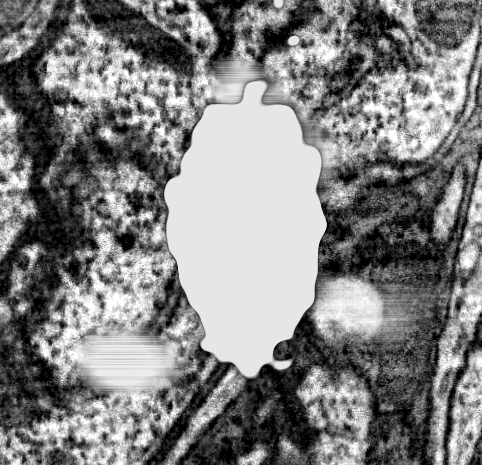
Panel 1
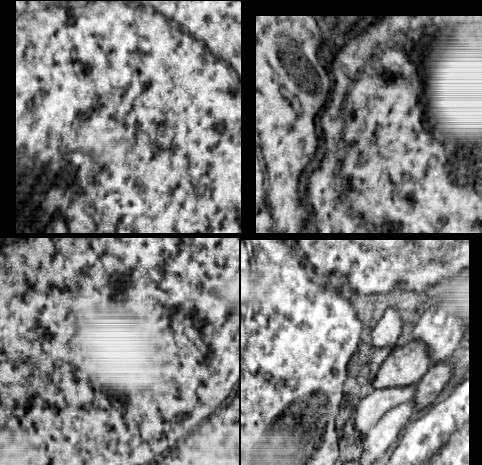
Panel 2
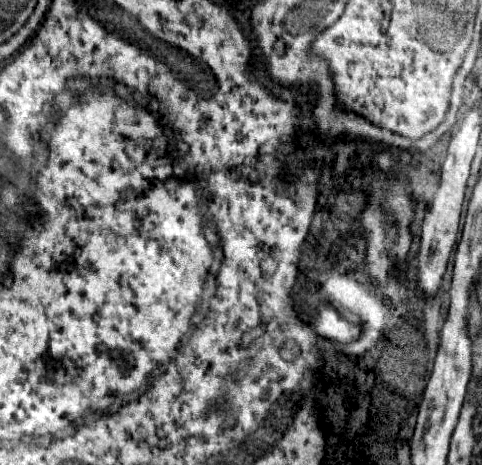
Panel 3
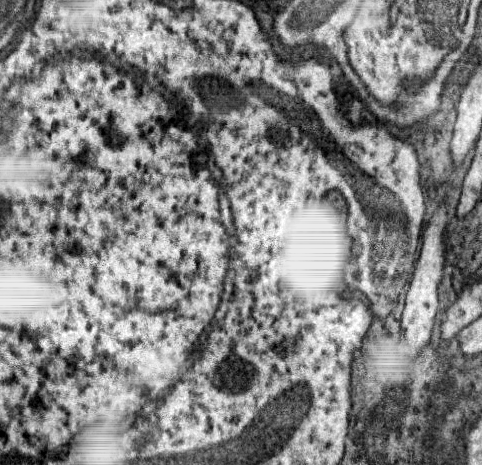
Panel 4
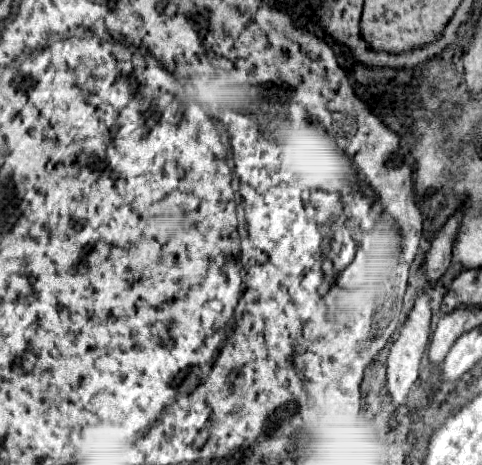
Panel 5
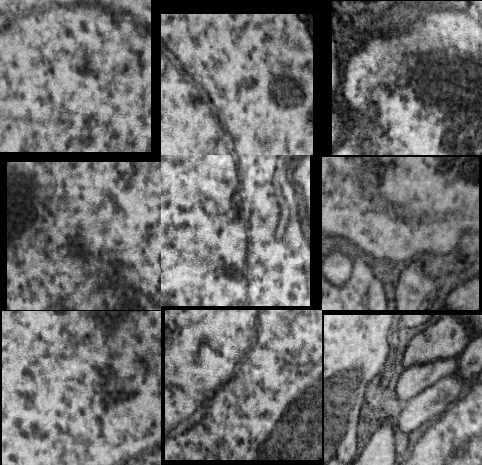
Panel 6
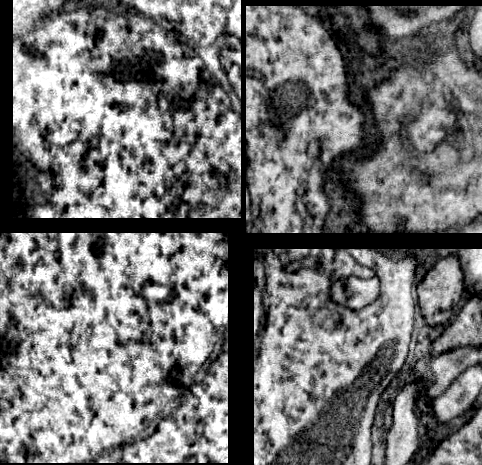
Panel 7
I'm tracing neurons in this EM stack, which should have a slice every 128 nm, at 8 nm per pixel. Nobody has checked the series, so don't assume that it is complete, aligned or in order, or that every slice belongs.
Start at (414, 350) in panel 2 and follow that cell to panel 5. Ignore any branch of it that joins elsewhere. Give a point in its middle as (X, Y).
(481, 287)

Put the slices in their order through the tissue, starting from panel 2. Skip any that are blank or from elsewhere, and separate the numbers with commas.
2, 6, 7, 5, 4, 3, 1

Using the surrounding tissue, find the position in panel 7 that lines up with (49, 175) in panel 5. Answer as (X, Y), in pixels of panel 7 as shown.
(62, 160)

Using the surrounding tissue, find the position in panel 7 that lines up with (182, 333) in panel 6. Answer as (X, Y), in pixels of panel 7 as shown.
(164, 336)

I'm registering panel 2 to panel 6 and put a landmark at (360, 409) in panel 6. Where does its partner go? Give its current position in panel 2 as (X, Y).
(344, 412)

